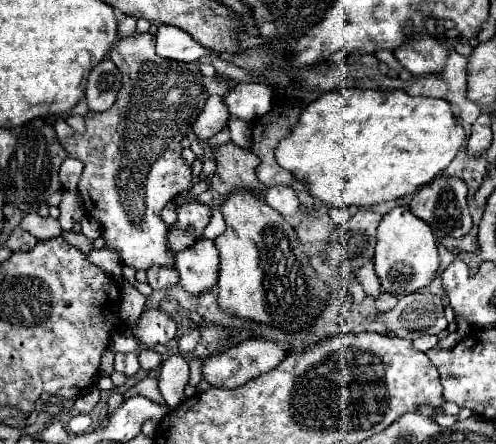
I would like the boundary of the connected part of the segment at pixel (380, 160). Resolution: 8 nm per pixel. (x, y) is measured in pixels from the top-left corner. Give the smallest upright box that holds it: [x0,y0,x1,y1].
[276,90,466,208]

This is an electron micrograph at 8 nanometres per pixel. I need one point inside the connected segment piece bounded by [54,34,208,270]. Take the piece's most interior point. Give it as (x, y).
(131, 153)

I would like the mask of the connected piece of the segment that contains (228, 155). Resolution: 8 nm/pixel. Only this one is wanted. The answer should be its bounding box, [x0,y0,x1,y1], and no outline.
[212,142,264,196]

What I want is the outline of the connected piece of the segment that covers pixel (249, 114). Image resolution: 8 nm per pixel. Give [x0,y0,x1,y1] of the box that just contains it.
[224,82,274,120]

